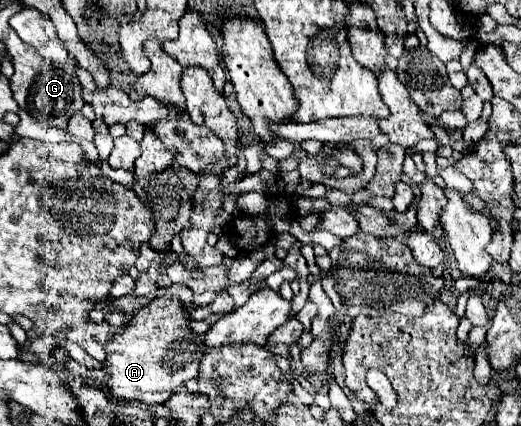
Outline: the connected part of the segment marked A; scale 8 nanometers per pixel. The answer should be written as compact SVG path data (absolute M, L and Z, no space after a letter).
M176 296L154 298L148 306L138 310L138 314L126 324L126 328L106 344L106 354L108 354L106 366L110 372L108 388L112 398L138 400L144 404L164 404L174 394L176 388L184 386L186 380L194 380L198 362L196 362L196 334L188 328L190 320L192 318L188 310Z

